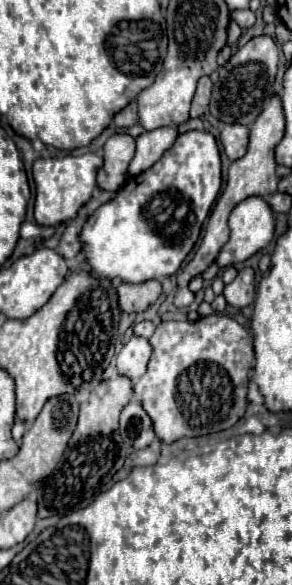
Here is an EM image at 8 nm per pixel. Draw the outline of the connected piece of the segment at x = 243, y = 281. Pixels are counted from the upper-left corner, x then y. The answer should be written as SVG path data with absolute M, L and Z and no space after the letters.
M241 270L237 274L237 278L225 286L225 292L223 292L225 300L229 306L233 308L245 308L253 302L255 298L255 284L253 284L253 276L249 276L249 280L245 278L245 270Z

